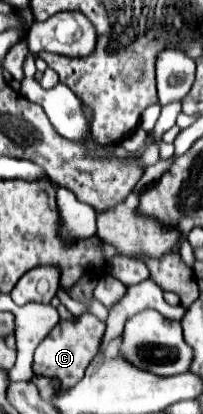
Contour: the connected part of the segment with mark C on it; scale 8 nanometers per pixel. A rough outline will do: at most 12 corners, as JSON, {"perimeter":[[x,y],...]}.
{"perimeter":[[59,321],[39,343],[37,377],[73,387],[99,353],[105,323]]}

